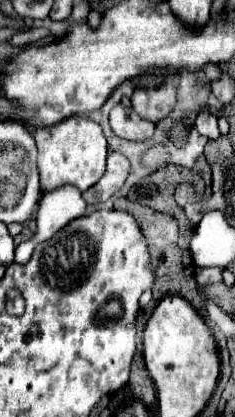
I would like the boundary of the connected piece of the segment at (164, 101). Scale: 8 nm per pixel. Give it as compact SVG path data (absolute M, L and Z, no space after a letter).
M174 74L166 80L164 86L156 88L156 90L136 90L132 94L132 108L136 110L136 114L154 124L162 122L170 114L170 110L176 102L178 80L180 80L180 76Z

